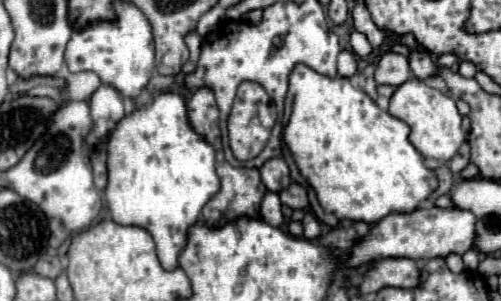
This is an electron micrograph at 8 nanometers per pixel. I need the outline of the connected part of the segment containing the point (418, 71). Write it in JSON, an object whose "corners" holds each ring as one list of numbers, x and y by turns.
{"corners":[[412,52,410,54,410,68,412,68,412,74,420,80,426,80,438,72,436,60,428,52]]}

